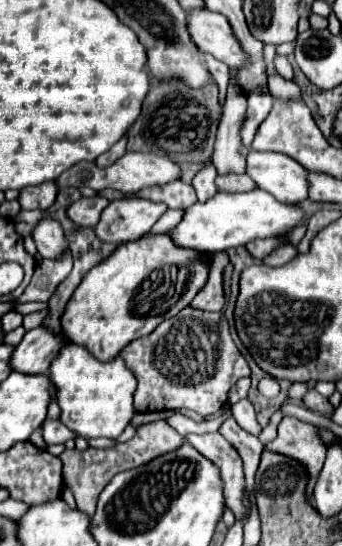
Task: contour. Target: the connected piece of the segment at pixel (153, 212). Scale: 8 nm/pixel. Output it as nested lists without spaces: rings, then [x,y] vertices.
[[[115,199],[103,209],[101,221],[95,225],[95,233],[101,241],[107,243],[137,241],[165,211],[165,203],[155,203],[149,199]]]

